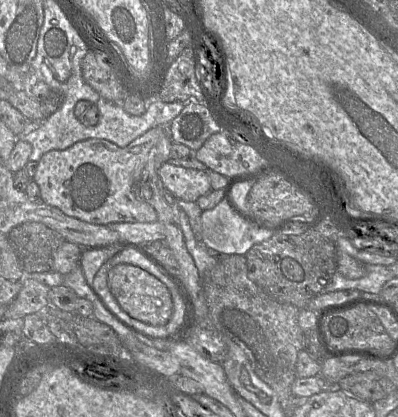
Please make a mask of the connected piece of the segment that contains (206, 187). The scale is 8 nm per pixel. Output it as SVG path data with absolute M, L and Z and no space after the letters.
M166 162L159 169L159 176L165 187L176 198L188 202L196 202L201 196L213 190L210 177L204 170L185 168Z

